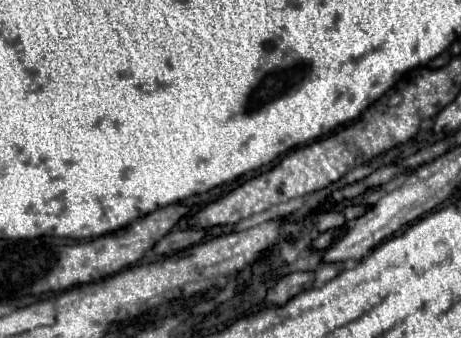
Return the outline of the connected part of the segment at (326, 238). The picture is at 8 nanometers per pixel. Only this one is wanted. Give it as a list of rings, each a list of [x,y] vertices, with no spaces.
[[[331,228],[327,232],[321,232],[313,242],[311,242],[311,250],[325,250],[331,246],[333,238],[337,238],[341,234],[341,228]]]

